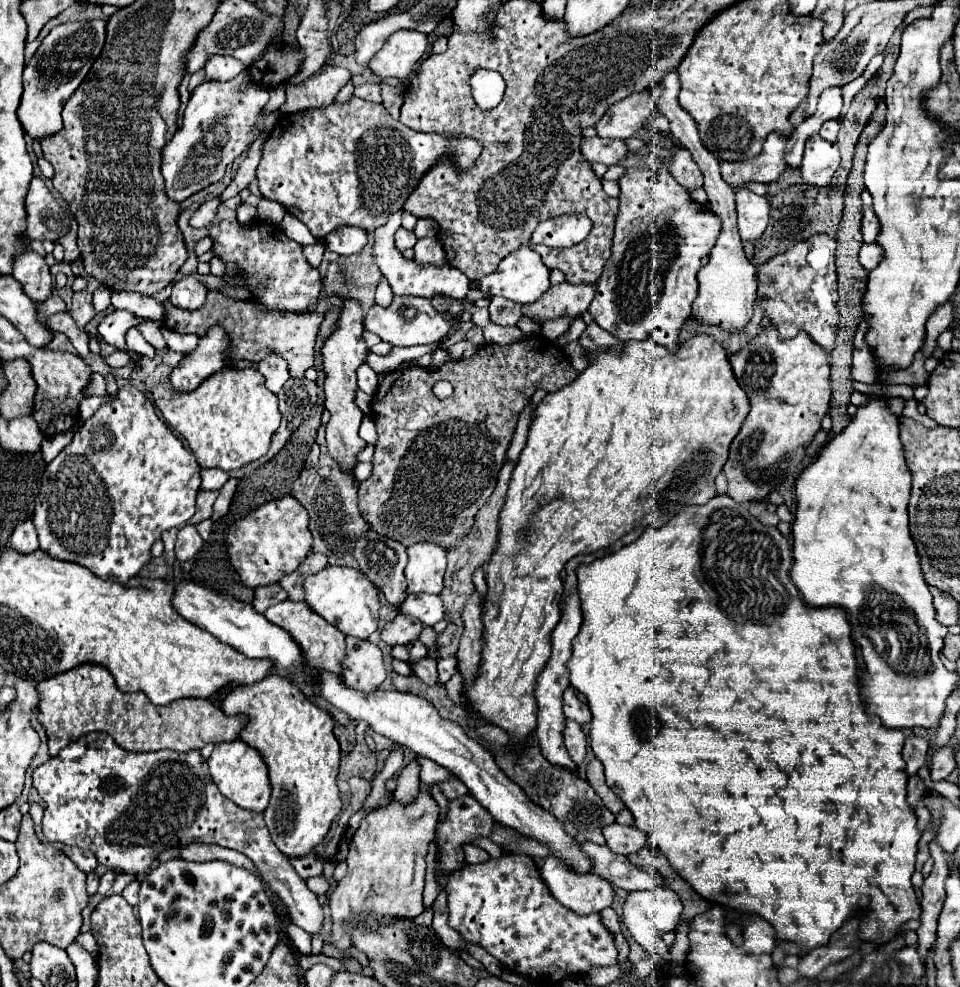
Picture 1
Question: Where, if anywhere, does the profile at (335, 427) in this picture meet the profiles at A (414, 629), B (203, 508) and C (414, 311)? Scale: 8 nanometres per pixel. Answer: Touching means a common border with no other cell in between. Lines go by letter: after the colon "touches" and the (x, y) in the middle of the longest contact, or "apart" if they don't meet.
A: apart
B: apart
C: touches (362, 322)

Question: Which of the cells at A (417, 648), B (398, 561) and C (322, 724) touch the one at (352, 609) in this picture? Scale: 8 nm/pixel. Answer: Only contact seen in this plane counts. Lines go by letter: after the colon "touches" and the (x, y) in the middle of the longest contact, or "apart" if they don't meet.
A: apart
B: touches (369, 579)
C: apart

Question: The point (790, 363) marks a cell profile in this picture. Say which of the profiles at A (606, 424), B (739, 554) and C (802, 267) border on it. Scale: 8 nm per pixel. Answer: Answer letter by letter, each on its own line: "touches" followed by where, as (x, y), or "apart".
A: touches (745, 416)
B: touches (736, 500)
C: touches (798, 333)

